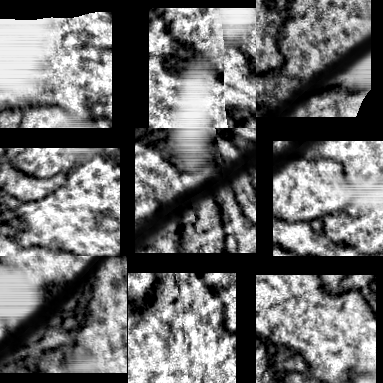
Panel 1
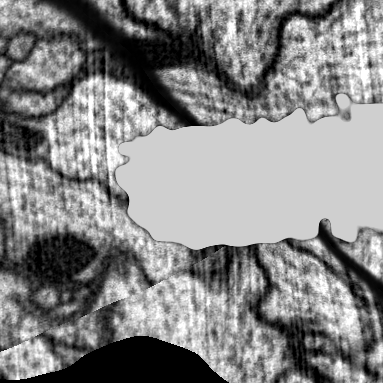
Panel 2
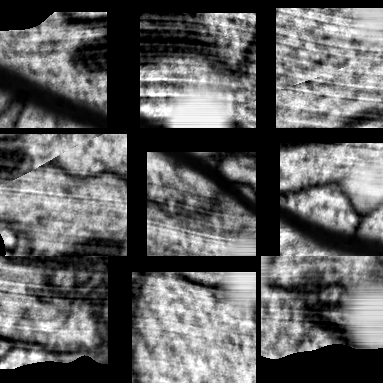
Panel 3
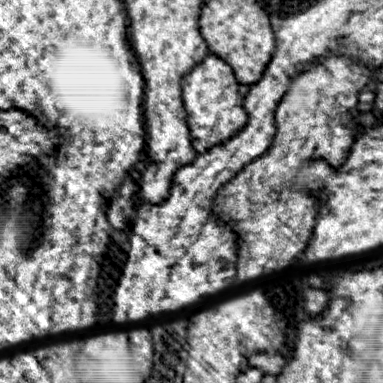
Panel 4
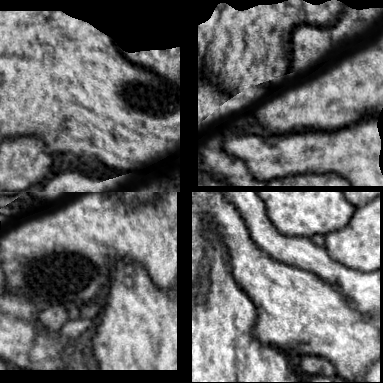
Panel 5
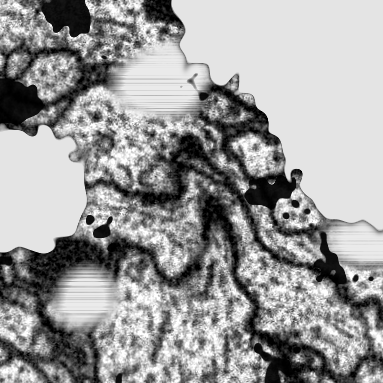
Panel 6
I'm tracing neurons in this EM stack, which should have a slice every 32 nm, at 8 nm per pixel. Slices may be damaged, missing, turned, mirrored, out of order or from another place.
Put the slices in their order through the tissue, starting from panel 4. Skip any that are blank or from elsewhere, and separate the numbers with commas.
4, 3, 2, 5, 6, 1

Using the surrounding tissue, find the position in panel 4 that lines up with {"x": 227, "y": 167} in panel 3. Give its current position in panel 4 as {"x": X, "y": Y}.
{"x": 153, "y": 193}

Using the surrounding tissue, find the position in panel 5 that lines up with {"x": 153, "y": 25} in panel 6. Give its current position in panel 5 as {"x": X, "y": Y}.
{"x": 127, "y": 117}

